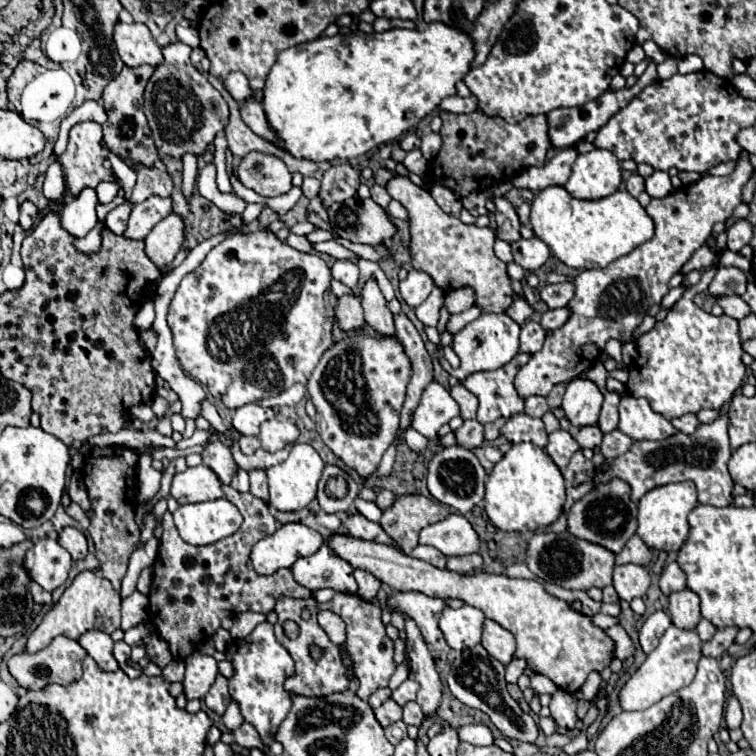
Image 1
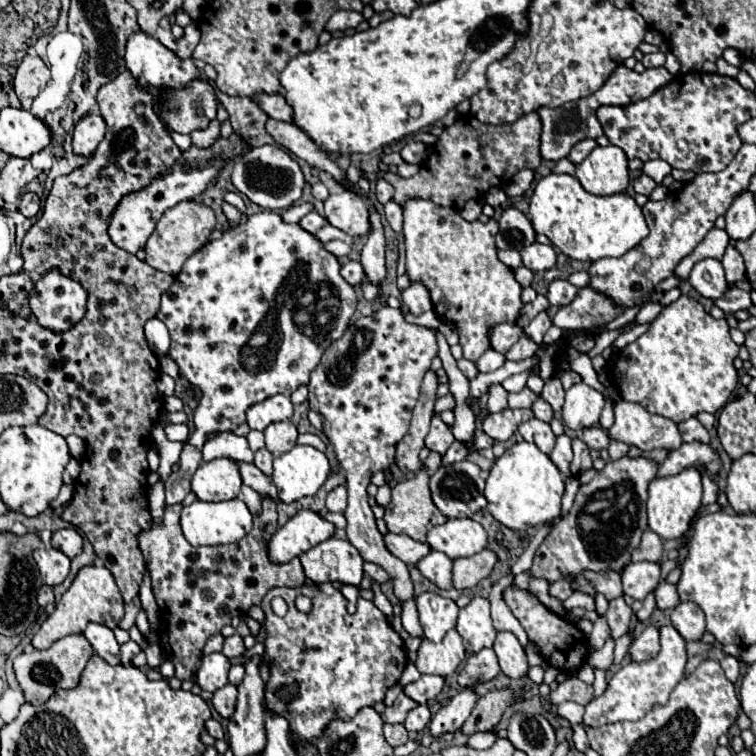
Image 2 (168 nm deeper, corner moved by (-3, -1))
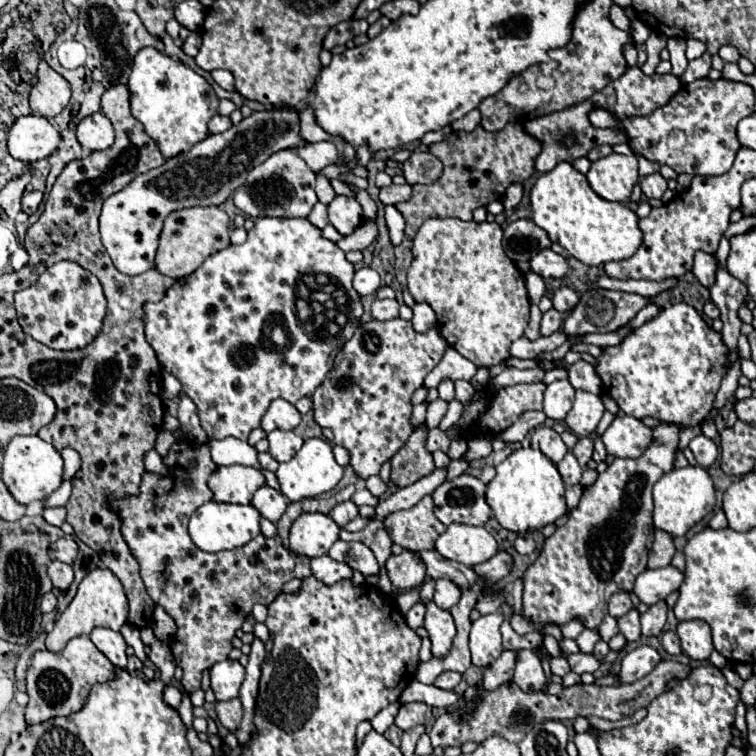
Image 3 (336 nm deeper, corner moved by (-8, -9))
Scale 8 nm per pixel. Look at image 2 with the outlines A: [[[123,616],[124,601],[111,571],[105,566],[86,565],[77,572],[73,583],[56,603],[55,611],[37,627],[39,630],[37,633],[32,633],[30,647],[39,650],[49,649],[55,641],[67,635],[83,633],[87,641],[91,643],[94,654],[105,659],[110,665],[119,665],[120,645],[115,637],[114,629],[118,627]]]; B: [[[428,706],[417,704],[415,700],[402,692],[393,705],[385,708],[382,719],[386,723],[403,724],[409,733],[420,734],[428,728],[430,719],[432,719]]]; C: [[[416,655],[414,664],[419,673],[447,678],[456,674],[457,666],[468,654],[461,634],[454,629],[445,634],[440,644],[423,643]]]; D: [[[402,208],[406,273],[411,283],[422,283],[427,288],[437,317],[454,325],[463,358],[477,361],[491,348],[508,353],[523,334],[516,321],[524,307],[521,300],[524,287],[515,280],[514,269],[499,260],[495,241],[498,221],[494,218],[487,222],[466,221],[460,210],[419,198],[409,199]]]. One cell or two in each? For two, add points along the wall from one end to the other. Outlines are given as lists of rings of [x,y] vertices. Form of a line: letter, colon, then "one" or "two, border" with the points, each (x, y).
A: two, border (113, 630), (106, 624), (91, 621), (82, 630), (83, 632)
B: two, border (418, 705), (406, 714), (403, 723)
C: one
D: two, border (515, 324), (511, 322), (497, 323), (490, 330), (489, 342), (491, 347)

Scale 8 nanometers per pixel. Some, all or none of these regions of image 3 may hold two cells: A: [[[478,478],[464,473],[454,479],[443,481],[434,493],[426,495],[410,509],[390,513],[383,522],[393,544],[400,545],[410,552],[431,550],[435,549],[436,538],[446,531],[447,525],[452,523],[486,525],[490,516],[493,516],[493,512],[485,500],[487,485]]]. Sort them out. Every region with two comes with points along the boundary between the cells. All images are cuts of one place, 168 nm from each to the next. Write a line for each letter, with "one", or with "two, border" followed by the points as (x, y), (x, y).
A: two, border (431, 495), (434, 515), (446, 526)

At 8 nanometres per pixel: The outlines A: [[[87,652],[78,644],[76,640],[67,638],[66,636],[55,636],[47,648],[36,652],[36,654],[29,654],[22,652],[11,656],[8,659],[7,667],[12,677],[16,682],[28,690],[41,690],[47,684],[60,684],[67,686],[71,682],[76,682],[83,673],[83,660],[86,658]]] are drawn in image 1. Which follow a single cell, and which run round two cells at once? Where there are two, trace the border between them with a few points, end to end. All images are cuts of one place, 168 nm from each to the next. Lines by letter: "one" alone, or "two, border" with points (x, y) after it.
A: one

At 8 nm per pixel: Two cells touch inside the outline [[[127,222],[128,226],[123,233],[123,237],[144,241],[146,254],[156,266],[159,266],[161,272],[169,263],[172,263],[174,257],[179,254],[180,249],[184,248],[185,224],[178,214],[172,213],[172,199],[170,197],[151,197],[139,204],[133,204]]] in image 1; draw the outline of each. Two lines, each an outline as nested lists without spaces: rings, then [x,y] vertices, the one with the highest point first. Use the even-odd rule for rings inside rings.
[[[151,197],[139,204],[133,204],[123,237],[143,241],[155,224],[169,216],[170,213],[172,213],[172,199],[170,197]]]
[[[170,213],[169,216],[155,224],[144,238],[146,254],[156,266],[159,266],[161,272],[169,263],[172,263],[180,249],[184,248],[184,231],[185,224],[181,217]]]

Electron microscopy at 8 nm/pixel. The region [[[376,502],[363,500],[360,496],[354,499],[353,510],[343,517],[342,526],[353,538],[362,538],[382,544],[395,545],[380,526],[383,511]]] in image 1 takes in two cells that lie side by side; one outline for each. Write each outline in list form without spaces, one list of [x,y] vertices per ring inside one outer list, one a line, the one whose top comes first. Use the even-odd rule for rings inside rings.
[[[358,496],[354,499],[353,510],[364,515],[365,518],[368,518],[371,522],[379,523],[383,511],[376,505],[376,502],[369,502],[368,500],[363,500],[360,496]]]
[[[355,510],[350,511],[343,517],[342,526],[348,530],[348,535],[353,536],[353,538],[395,545],[394,541],[384,532],[380,523],[371,522]]]

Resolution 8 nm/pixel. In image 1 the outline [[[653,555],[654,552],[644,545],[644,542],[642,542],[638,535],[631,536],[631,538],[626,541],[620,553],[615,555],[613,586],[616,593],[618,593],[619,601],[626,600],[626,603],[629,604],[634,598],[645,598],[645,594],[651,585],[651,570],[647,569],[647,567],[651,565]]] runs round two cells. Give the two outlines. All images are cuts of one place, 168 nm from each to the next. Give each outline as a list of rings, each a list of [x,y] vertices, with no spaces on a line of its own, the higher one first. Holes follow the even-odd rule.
[[[638,535],[631,536],[626,541],[624,548],[615,555],[615,565],[636,564],[637,566],[648,567],[651,565],[654,552],[648,549]]]
[[[636,564],[615,565],[613,570],[613,586],[618,593],[619,601],[629,604],[634,598],[645,598],[651,585],[651,570]]]

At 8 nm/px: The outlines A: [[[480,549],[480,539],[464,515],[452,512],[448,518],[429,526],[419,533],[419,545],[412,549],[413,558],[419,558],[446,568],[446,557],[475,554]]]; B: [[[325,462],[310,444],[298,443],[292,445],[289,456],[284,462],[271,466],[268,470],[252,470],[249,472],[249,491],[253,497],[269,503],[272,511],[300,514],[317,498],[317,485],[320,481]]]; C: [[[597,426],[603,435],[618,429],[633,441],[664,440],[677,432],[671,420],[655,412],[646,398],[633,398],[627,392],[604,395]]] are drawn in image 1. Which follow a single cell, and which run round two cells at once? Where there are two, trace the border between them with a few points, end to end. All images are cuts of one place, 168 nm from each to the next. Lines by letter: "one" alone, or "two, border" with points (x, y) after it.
A: two, border (419, 545), (431, 545), (446, 556)
B: two, border (265, 471), (268, 487), (269, 502)
C: two, border (621, 395), (617, 404), (618, 428)

